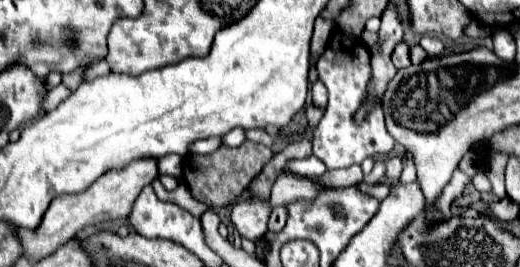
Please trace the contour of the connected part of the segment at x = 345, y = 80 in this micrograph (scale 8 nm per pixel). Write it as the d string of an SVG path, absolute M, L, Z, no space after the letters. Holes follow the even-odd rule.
M341 30L335 32L335 46L339 46L337 52L333 48L327 50L327 52L331 52L331 54L327 54L327 56L331 56L331 60L329 58L323 60L323 54L321 54L321 58L317 62L319 80L325 84L325 88L329 92L329 104L325 108L321 122L317 124L317 128L313 132L313 154L317 158L321 158L327 164L327 168L331 168L331 170L345 168L351 164L361 164L369 156L373 158L377 154L389 154L395 146L395 140L391 140L391 134L385 128L381 108L373 108L361 126L357 126L353 122L355 110L361 106L363 98L367 96L367 82L371 78L369 56L363 50L359 50L363 46L357 44L357 40L353 36L345 36ZM341 56L345 58L345 62L339 62Z

